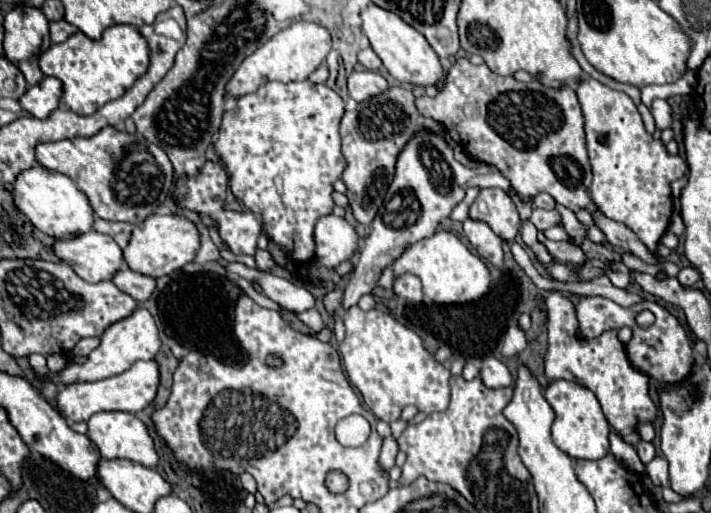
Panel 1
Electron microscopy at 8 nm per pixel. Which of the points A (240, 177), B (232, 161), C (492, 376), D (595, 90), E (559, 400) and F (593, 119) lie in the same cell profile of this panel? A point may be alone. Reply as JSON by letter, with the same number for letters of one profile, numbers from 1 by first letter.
{"A":1,"B":1,"C":2,"D":3,"E":4,"F":3}

